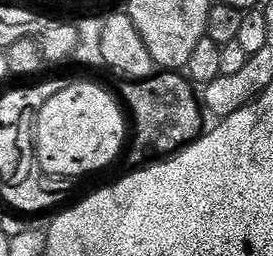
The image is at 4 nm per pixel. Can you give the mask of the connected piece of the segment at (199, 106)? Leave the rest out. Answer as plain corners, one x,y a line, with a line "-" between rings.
155,72
150,78
126,80
121,84
120,98
132,119
132,141
128,146
131,167
142,168
155,160
165,160
202,137
204,106
195,83
185,73

